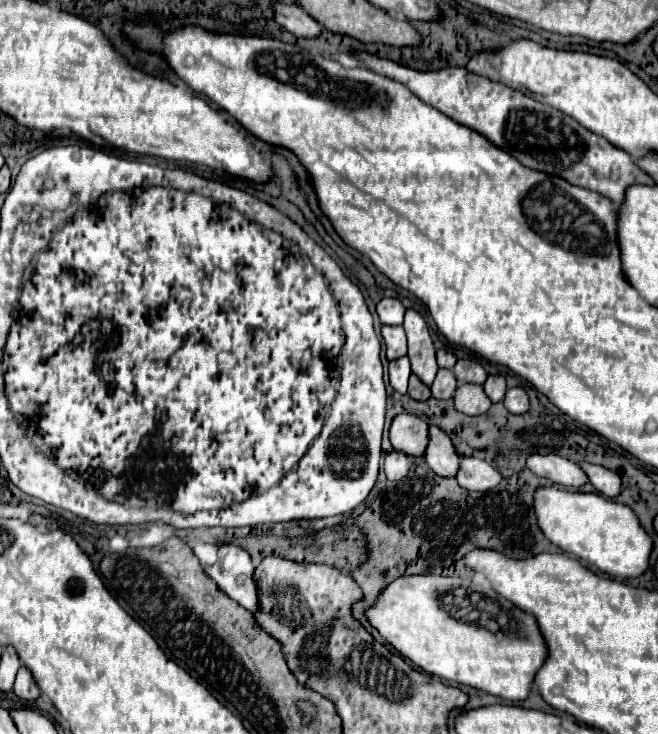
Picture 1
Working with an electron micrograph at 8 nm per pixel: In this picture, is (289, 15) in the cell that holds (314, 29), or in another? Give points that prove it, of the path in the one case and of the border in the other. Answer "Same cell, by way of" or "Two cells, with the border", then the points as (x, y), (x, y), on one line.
Same cell, by way of (301, 27)

